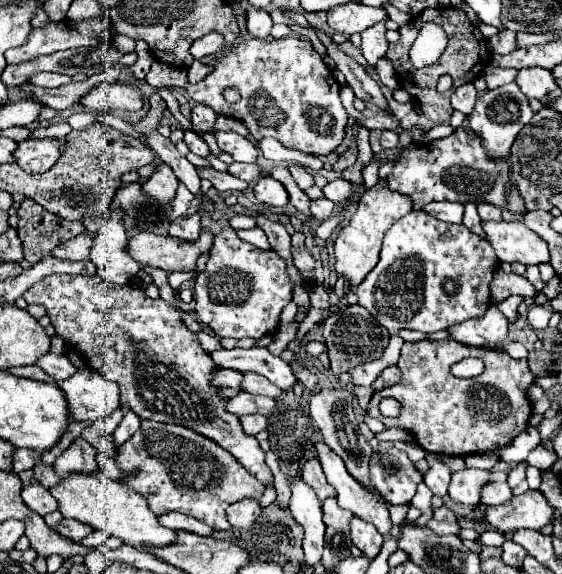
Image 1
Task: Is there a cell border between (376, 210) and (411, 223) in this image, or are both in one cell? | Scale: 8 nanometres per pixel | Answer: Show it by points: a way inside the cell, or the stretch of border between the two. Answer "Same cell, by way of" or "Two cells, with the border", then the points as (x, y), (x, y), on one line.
Two cells, with the border (357, 285), (378, 264), (383, 239), (390, 226), (396, 220), (402, 218), (403, 215), (409, 214), (415, 209)

